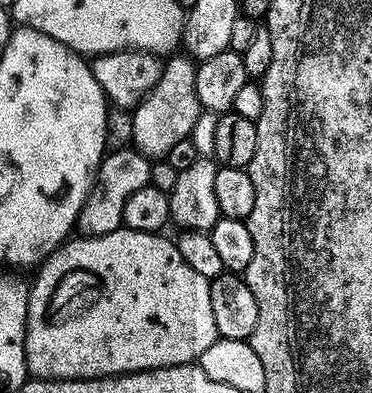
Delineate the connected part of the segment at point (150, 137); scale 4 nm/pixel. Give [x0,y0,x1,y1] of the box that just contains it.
[132,54,202,161]

